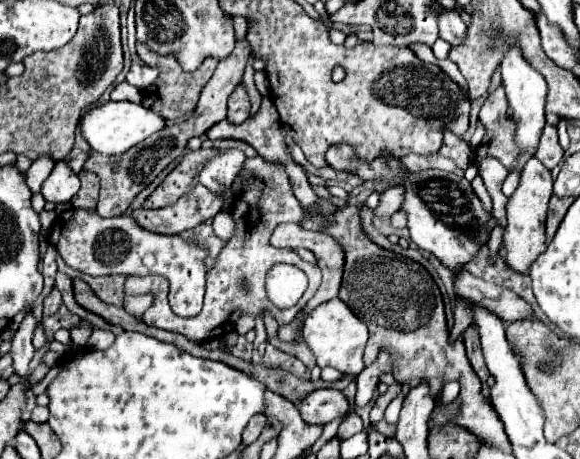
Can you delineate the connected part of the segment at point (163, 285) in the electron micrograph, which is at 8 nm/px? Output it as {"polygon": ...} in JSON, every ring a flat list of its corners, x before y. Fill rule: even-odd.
{"polygon":[[261,157,247,159,243,169,247,173,251,173,251,179,243,185,243,191,235,199,235,205,233,205,231,215,235,217,237,229,235,229,233,239,221,251,221,255,217,259,217,265,213,269,209,269,209,273,207,273,207,291,205,291,201,315,183,319,183,317,177,317,169,309,169,301,167,301,169,281,165,277,129,277,125,281,125,291,127,293,153,293,155,295,153,305,141,317,143,323,155,325,159,329,181,333,183,337,187,337,193,343,205,343,205,341,211,341,215,337,225,335,227,333,227,323,229,323,229,329,235,329,235,321,241,313,249,313,253,317,259,317,265,311,269,311,277,319,279,325,289,323,315,295,315,291,321,283,321,269,317,265,305,263,291,249,275,249,275,247,269,245,269,233,273,231,275,225,279,225,281,221,297,223,301,217,305,217,299,201,293,199,293,191,289,189,289,179,283,173,285,169,281,169,281,165,267,165,267,161,261,161],[277,263,295,265,309,277,309,287,307,287,299,303,293,305,291,309,277,309,267,299,265,273],[241,279,249,281,247,289,239,283]]}

